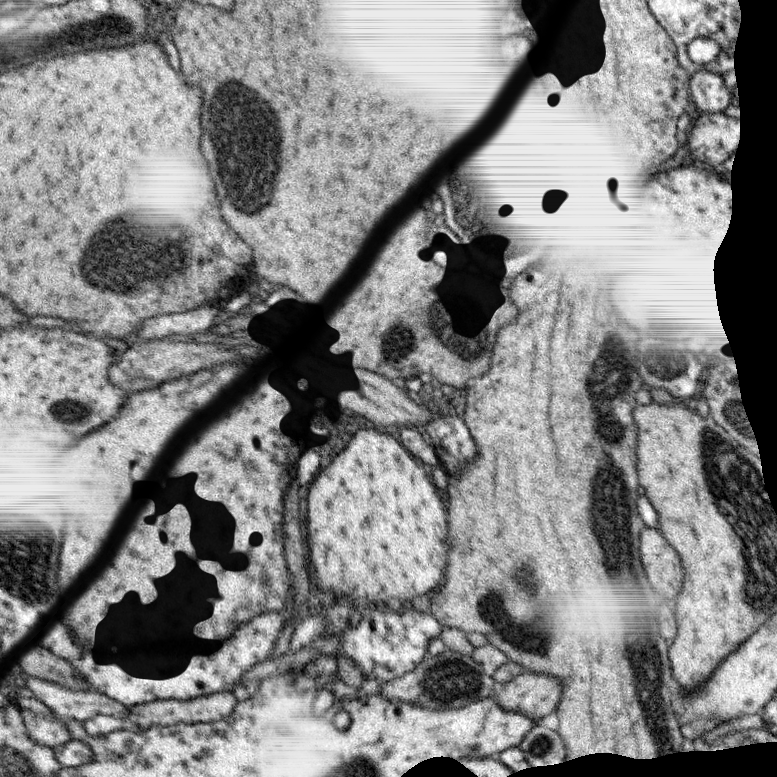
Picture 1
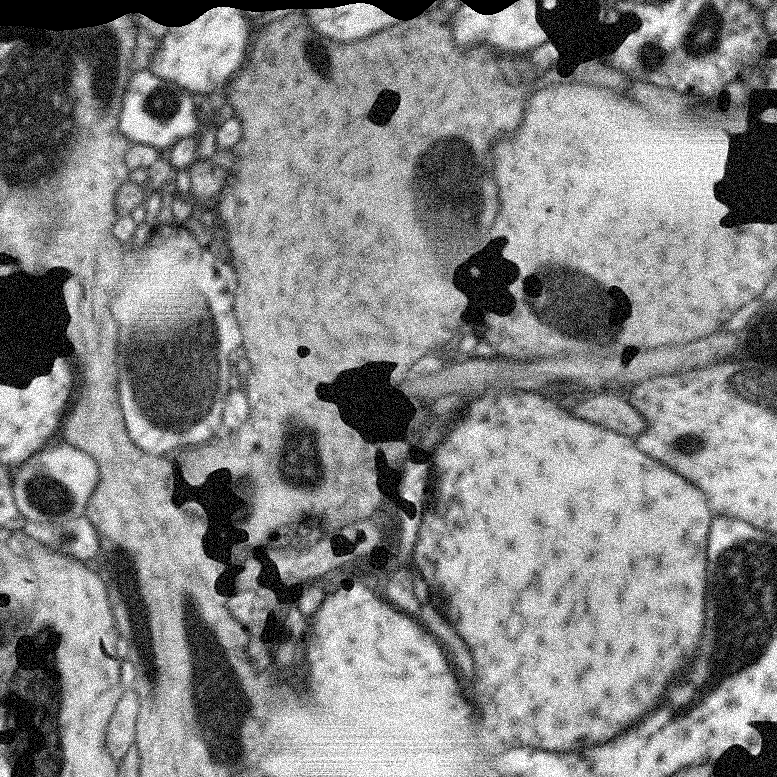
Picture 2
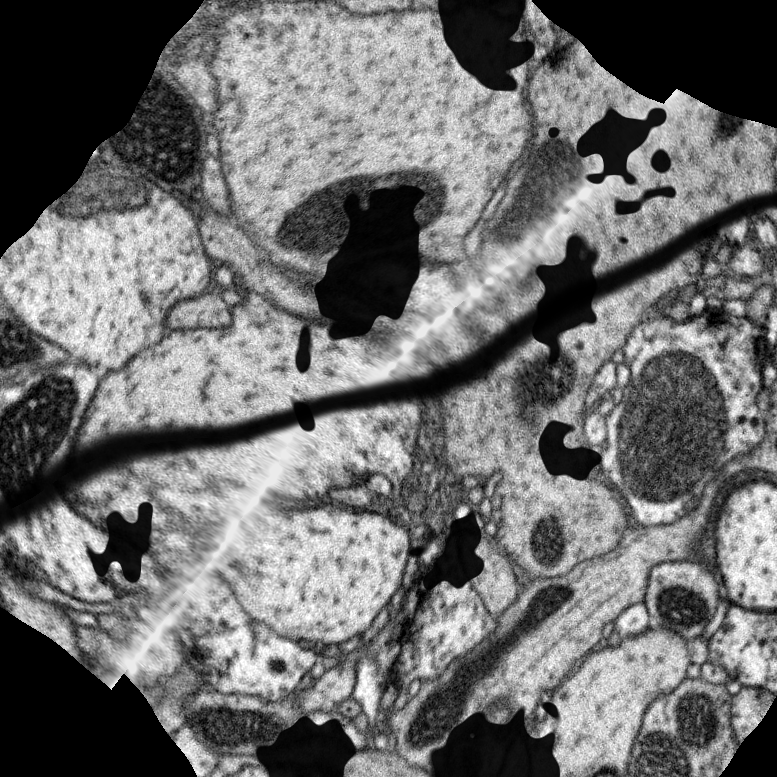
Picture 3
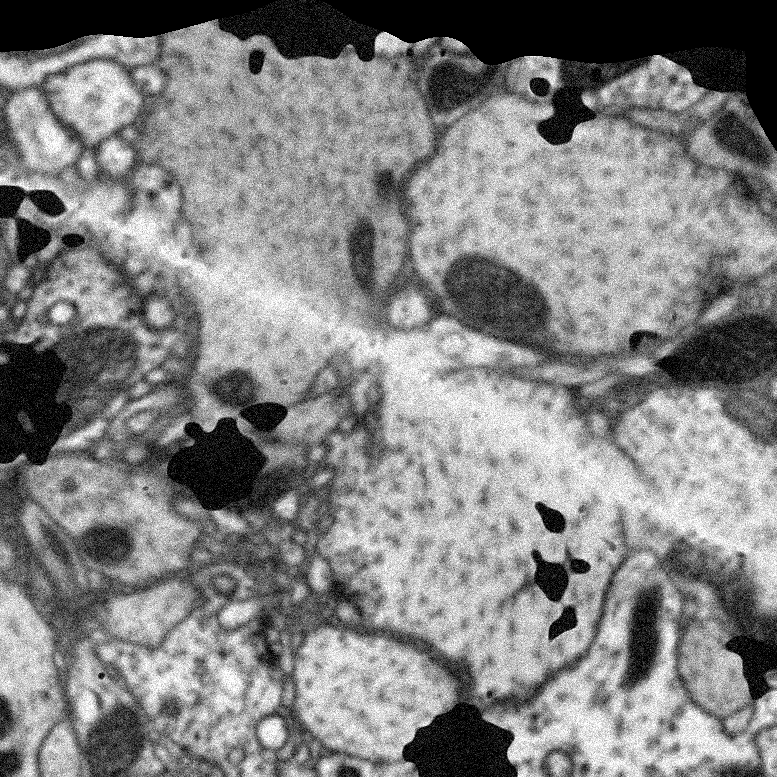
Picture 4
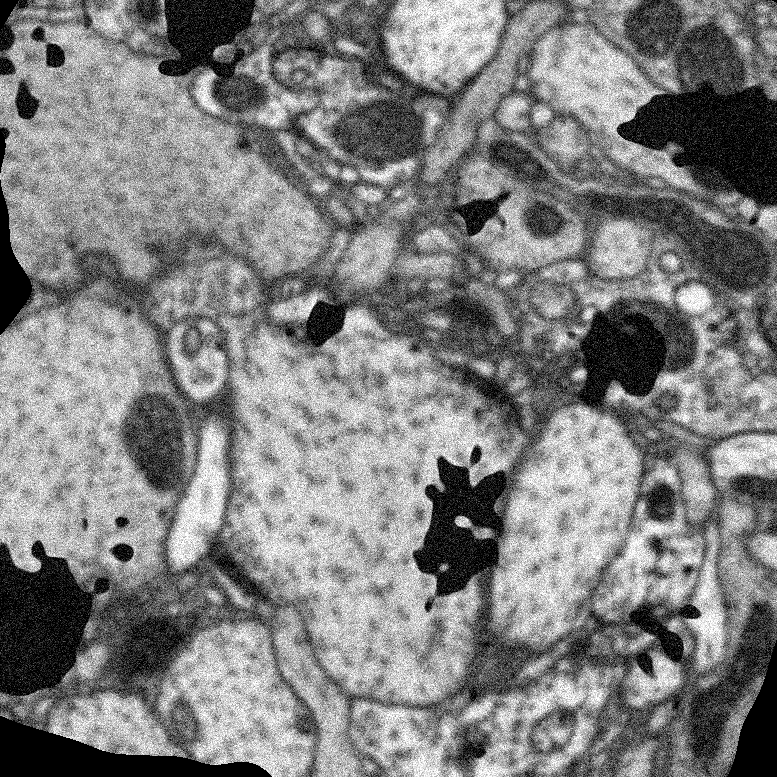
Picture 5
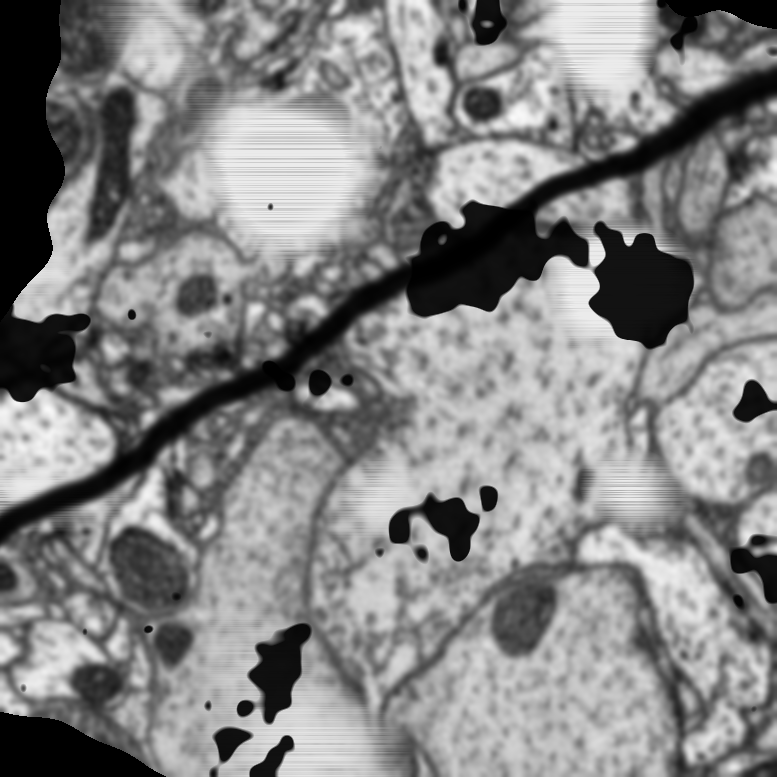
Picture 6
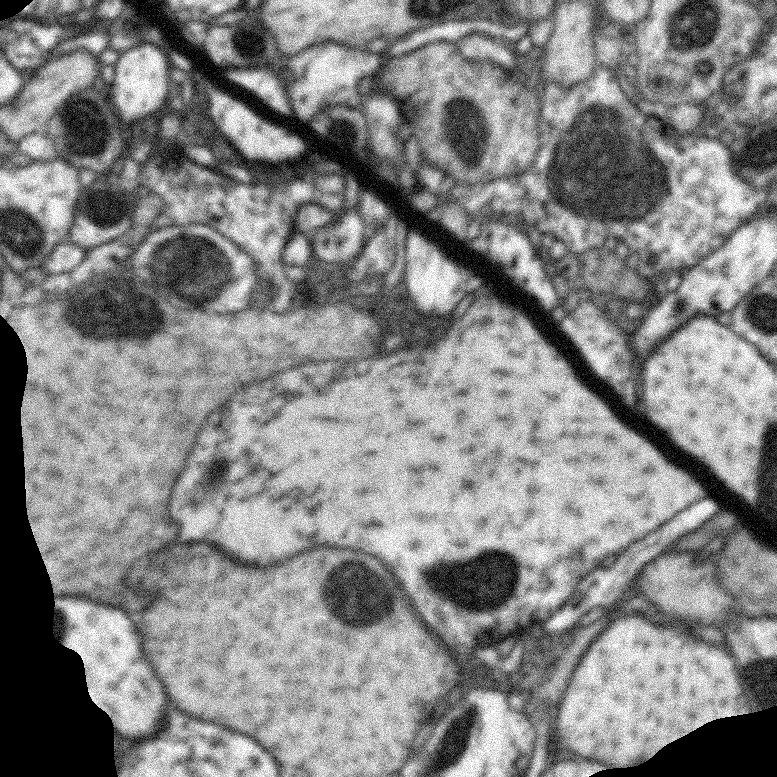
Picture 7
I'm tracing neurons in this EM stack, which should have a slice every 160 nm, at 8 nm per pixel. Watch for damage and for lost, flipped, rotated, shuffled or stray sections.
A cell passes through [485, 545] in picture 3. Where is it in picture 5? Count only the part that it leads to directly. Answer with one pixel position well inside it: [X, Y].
[622, 246]

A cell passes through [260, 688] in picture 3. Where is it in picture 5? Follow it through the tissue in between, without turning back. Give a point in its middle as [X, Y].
[628, 587]

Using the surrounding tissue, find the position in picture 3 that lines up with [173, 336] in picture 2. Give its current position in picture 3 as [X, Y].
[679, 407]

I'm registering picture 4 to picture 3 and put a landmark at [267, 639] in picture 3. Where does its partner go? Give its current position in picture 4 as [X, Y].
[360, 763]

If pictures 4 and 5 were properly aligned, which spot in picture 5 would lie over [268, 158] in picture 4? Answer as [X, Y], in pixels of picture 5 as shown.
[139, 148]

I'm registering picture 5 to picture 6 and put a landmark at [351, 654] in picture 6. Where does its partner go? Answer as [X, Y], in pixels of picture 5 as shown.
[132, 238]

